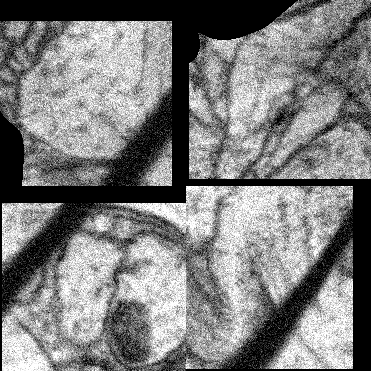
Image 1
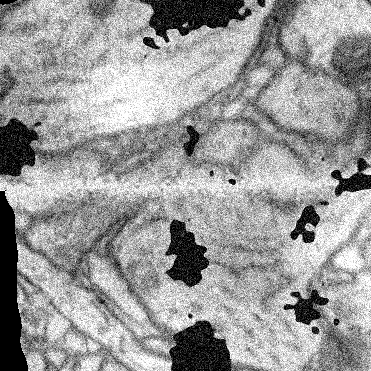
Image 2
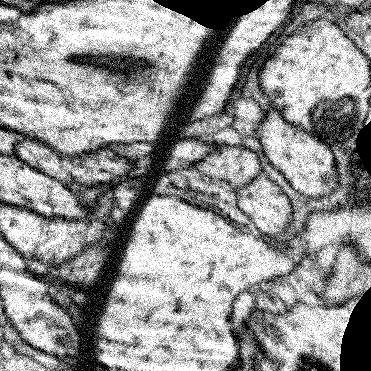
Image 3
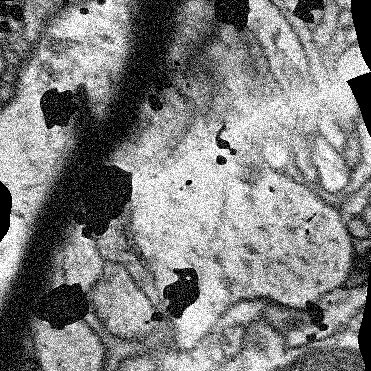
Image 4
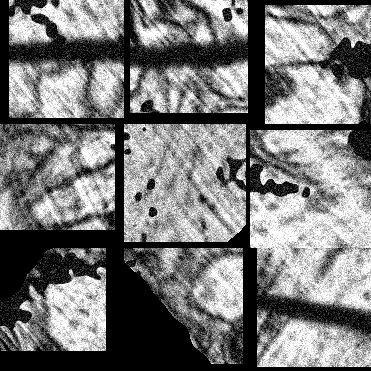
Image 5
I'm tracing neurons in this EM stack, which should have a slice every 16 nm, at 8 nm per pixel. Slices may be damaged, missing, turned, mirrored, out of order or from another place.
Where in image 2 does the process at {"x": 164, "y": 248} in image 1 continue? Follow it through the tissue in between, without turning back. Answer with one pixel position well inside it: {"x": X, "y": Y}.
{"x": 329, "y": 21}

